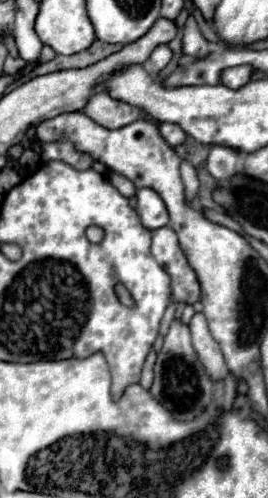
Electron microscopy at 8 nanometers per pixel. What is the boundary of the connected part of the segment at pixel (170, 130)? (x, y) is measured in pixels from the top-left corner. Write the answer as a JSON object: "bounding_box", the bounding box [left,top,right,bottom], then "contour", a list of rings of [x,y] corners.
{"bounding_box":[159,124,185,146],"contour":[[[159,124],[159,132],[161,132],[161,136],[165,138],[165,142],[169,144],[169,146],[179,146],[179,144],[183,144],[185,142],[185,134],[183,134],[183,130],[179,128],[179,126],[175,126],[175,124]]]}

